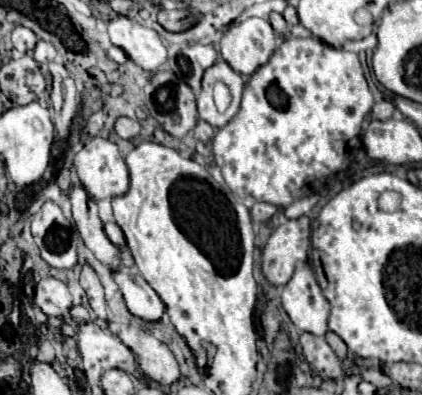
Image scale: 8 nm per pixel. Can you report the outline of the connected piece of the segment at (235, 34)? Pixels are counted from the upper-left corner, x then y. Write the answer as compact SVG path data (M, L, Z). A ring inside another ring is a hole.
M251 18L227 30L221 38L221 58L241 76L253 74L257 66L269 62L275 50L275 32L269 20Z

